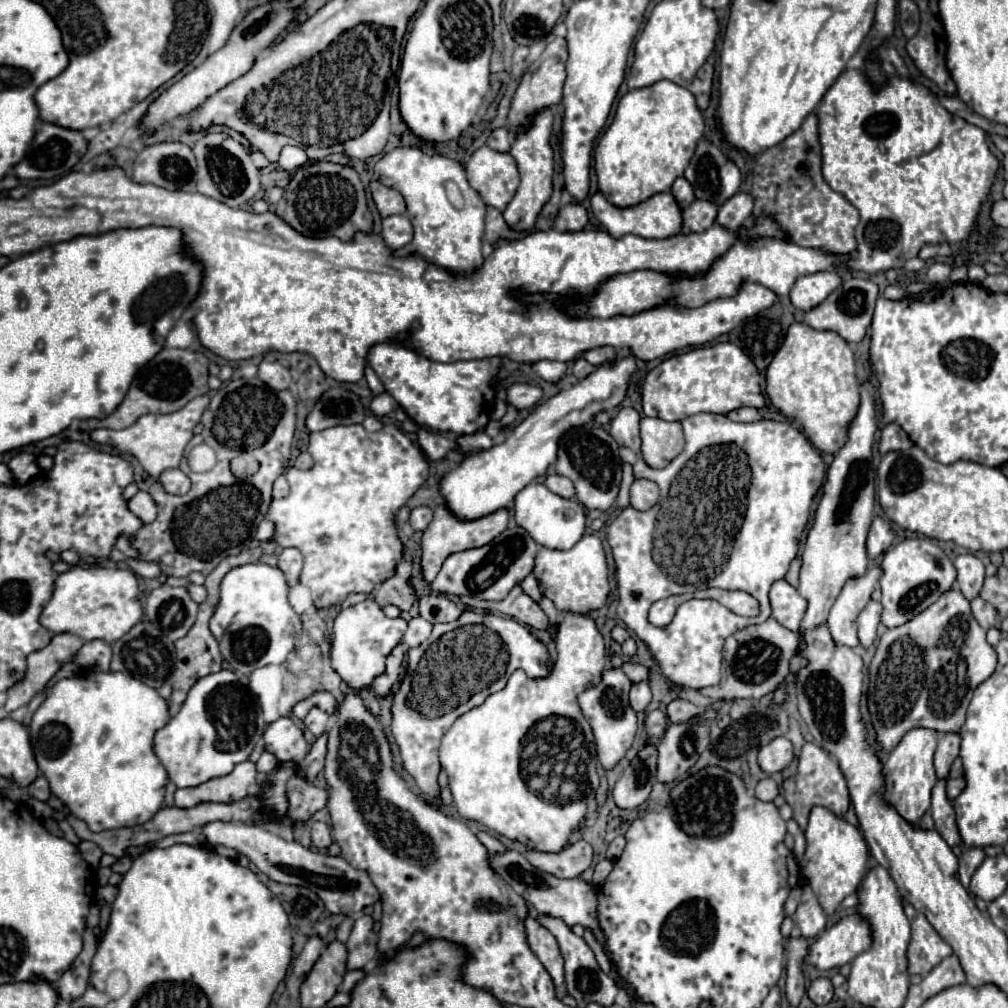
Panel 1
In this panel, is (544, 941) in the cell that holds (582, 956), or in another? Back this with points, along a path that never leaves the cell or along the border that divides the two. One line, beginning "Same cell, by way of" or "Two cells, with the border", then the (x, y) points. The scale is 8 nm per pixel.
Two cells, with the border (538, 919), (555, 936), (555, 939), (557, 939), (558, 941), (564, 959), (566, 981), (565, 987)

